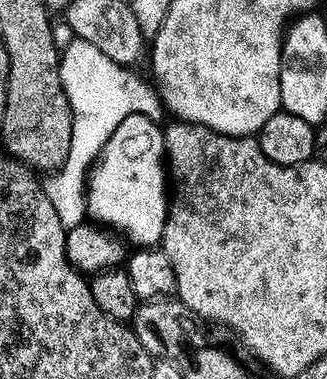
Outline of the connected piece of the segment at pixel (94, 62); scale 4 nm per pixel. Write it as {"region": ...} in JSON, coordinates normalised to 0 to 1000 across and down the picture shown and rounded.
{"region":[[[223,103],[183,150],[183,203],[202,259],[220,282],[217,401],[199,433],[202,464],[168,462],[135,485],[141,512],[162,522],[183,517],[257,517],[272,446],[294,425],[324,375],[358,332],[388,306],[443,306],[486,319],[495,264],[428,201],[413,201],[401,177],[379,177],[339,161],[275,111]]]}

